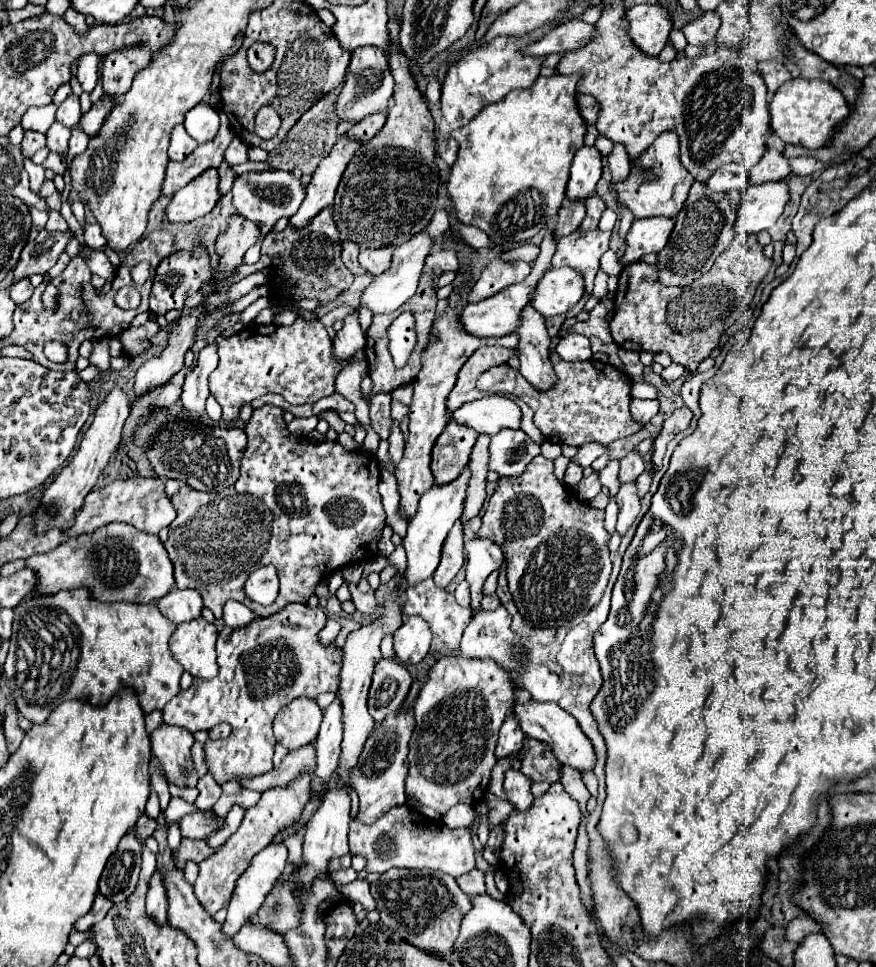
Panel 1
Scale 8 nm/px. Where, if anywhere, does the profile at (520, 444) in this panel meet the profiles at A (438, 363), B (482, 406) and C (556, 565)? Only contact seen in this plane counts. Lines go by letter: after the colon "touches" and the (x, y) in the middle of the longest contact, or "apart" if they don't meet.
A: apart
B: touches (505, 427)
C: touches (522, 471)

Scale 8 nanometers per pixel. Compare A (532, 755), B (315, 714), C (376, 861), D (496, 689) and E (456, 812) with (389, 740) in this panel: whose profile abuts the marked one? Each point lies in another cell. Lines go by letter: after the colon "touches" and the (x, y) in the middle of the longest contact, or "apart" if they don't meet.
A: apart
B: apart
C: touches (379, 816)
D: touches (410, 739)
E: apart

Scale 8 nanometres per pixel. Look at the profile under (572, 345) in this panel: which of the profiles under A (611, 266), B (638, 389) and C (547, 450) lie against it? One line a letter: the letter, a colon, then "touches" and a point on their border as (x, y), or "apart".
A: apart
B: apart
C: apart

